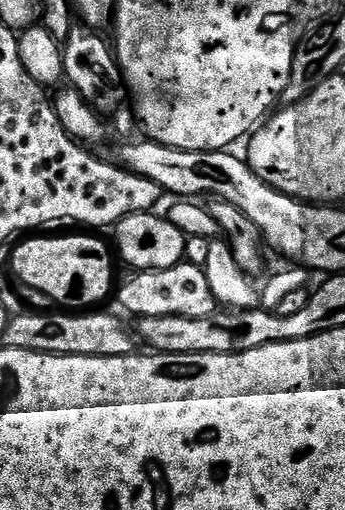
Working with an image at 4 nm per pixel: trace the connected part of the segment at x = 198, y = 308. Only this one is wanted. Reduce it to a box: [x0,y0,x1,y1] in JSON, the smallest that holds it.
[116,261,219,319]

